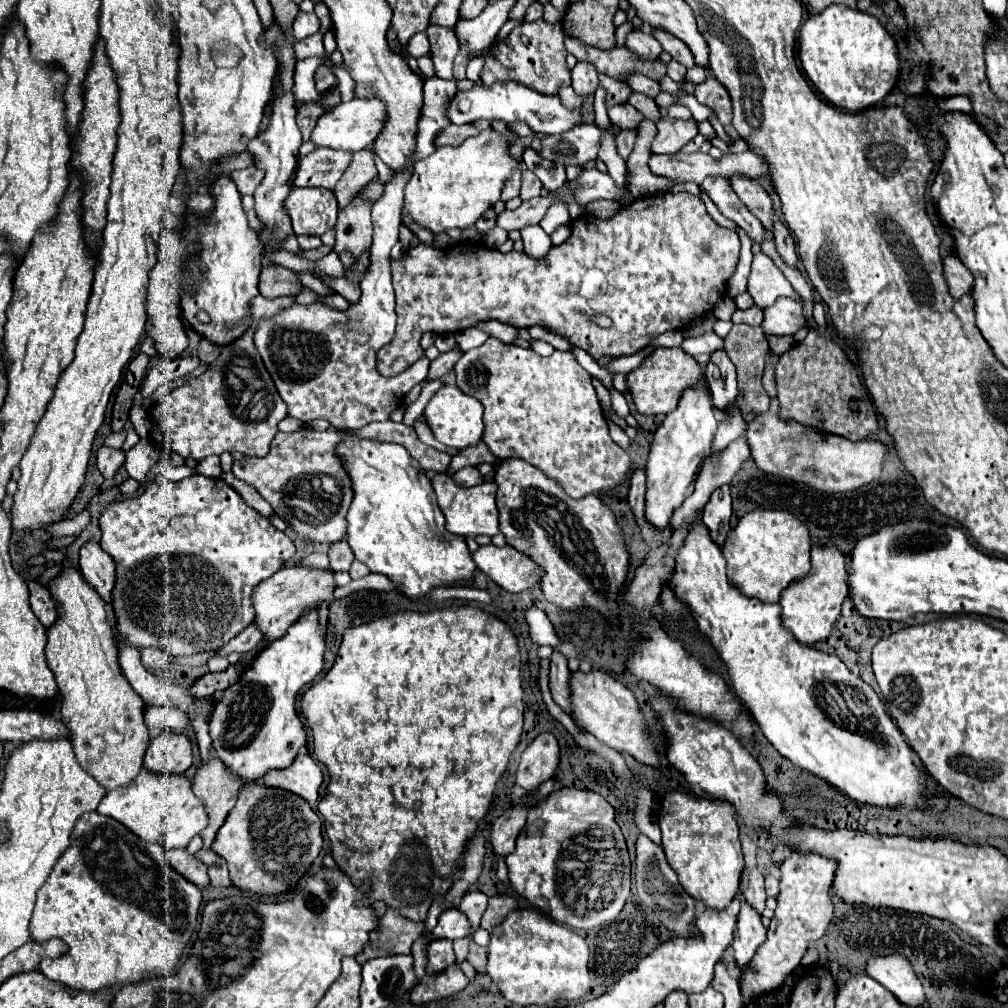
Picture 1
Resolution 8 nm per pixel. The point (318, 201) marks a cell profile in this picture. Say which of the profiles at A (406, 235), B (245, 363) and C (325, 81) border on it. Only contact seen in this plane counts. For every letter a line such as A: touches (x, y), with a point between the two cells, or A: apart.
A: apart
B: apart
C: apart

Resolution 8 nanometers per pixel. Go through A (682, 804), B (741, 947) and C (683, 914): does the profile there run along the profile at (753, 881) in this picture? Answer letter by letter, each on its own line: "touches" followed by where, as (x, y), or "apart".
A: touches (741, 881)
B: touches (749, 903)
C: apart

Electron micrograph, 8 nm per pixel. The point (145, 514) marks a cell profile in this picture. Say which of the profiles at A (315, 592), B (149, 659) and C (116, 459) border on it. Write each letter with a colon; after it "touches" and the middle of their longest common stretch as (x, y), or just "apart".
A: touches (258, 583)
B: touches (156, 647)
C: apart

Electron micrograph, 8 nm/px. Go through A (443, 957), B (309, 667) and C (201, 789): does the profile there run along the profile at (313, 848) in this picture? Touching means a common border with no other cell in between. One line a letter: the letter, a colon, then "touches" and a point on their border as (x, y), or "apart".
A: apart
B: touches (252, 781)
C: touches (226, 816)

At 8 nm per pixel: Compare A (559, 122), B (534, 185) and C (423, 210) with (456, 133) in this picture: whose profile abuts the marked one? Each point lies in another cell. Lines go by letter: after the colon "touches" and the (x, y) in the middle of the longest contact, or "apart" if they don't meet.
A: touches (471, 121)
B: apart
C: touches (464, 140)

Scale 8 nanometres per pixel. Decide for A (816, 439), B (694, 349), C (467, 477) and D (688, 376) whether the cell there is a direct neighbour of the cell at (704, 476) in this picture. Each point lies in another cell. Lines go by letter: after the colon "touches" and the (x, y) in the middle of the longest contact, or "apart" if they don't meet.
A: touches (749, 445)
B: apart
C: apart
D: apart

